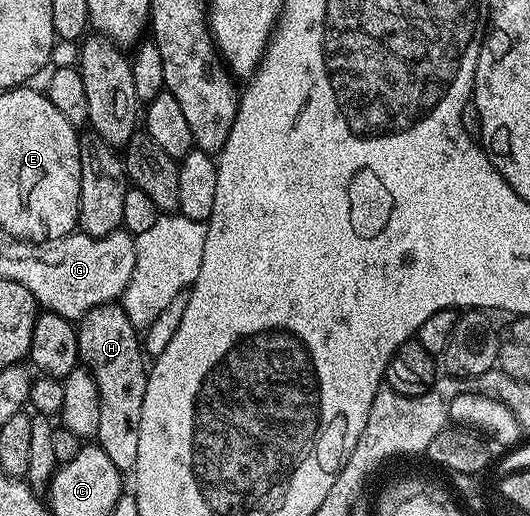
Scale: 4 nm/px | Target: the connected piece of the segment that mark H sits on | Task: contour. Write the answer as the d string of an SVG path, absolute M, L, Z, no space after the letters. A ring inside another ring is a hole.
M119 302L107 303L101 307L90 309L78 323L80 336L80 357L83 366L92 372L94 381L100 390L100 412L98 413L98 429L95 442L114 461L114 465L122 473L135 472L138 461L138 429L142 421L142 401L146 397L149 368L146 366L146 356L142 350L142 339L138 330L132 326Z

